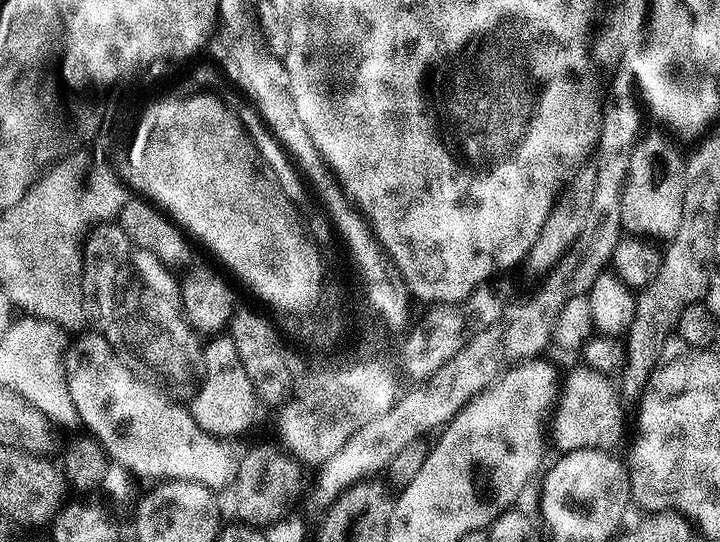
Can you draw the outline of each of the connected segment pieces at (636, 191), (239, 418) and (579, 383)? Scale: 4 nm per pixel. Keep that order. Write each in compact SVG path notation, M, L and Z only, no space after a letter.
M645 135L637 143L630 158L630 170L626 174L624 189L620 195L620 227L627 235L637 238L651 238L667 242L678 230L678 221L682 218L682 194L684 193L685 157L672 148L671 144L660 136Z
M216 334L209 340L212 341L203 345L204 370L200 390L190 401L190 411L194 422L211 436L232 438L228 436L240 435L255 422L258 409L256 391L246 375L246 366L242 366L242 358L238 358L232 337Z
M587 366L579 367L565 380L563 377L559 385L558 399L550 416L550 439L561 453L583 448L615 449L615 444L624 436L625 407L617 385L613 381L611 384L605 373Z

